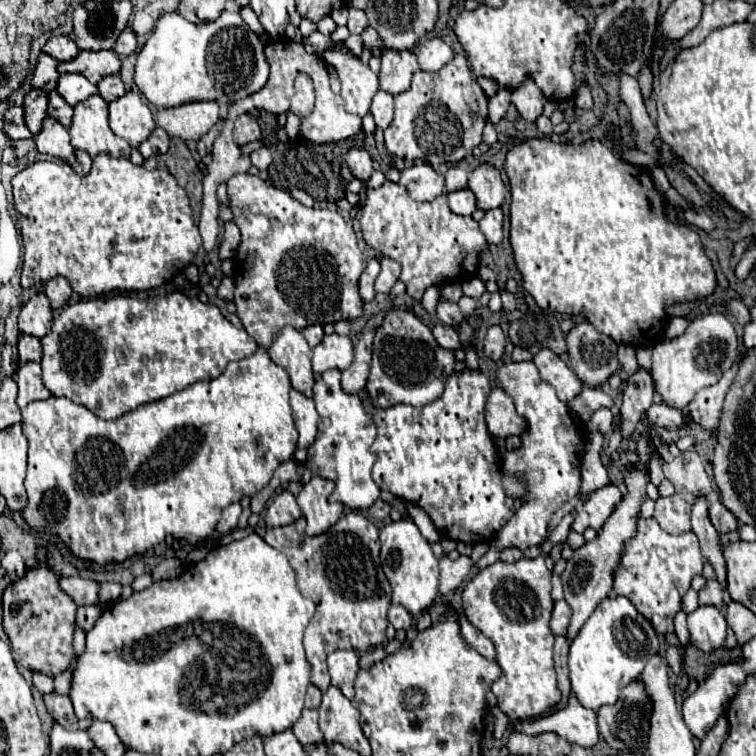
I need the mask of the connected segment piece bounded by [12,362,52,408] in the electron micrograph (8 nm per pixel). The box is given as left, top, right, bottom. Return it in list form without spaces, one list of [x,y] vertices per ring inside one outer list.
[[[26,362],[16,370],[16,376],[12,376],[18,384],[18,406],[24,408],[28,402],[34,400],[46,400],[52,394],[44,388],[40,380],[40,364]]]

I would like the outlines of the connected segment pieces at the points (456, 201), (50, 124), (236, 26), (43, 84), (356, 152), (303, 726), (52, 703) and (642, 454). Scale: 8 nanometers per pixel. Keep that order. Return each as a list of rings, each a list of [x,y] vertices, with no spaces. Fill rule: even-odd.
[[[468,188],[456,190],[456,192],[448,192],[446,196],[448,196],[448,206],[450,206],[450,210],[454,214],[470,216],[476,210],[476,196]]]
[[[46,118],[42,122],[42,132],[34,136],[34,142],[36,142],[40,154],[52,154],[56,158],[62,158],[70,166],[74,166],[76,156],[74,156],[72,144],[70,144],[68,130],[58,120]]]
[[[224,10],[212,22],[192,24],[182,18],[178,12],[162,14],[156,22],[154,32],[142,46],[136,68],[134,68],[134,82],[138,90],[146,96],[148,102],[156,106],[178,106],[190,100],[216,100],[216,102],[236,102],[258,92],[268,80],[268,64],[264,60],[264,40],[260,40],[248,26],[244,30],[244,20],[238,12]]]
[[[40,54],[38,64],[34,68],[34,74],[32,74],[32,86],[40,88],[42,92],[52,92],[58,82],[56,66],[58,66],[56,58],[52,58],[48,54]]]
[[[350,148],[346,154],[346,164],[348,164],[350,172],[362,182],[366,182],[374,172],[372,158],[364,148]]]
[[[304,708],[302,710],[302,716],[300,720],[292,726],[296,738],[300,740],[302,746],[308,746],[308,744],[318,744],[324,740],[320,728],[318,728],[318,712],[316,710],[308,710]]]
[[[52,692],[52,694],[44,696],[44,702],[46,702],[46,708],[56,724],[64,724],[64,728],[72,728],[72,730],[88,730],[92,718],[90,716],[84,720],[76,718],[68,696],[60,696],[60,694]]]
[[[636,434],[636,454],[638,454],[638,460],[646,464],[646,468],[638,468],[636,464],[630,464],[630,468],[626,470],[626,476],[624,476],[626,494],[622,496],[620,504],[616,504],[614,512],[608,516],[608,520],[604,522],[604,526],[596,534],[596,538],[592,542],[586,542],[582,548],[574,550],[572,558],[566,564],[566,570],[560,576],[562,584],[564,584],[564,598],[572,608],[572,620],[570,620],[568,634],[566,634],[568,640],[572,640],[578,634],[578,630],[584,626],[584,622],[594,612],[594,608],[610,594],[616,568],[620,566],[620,556],[624,552],[624,544],[636,536],[638,514],[640,514],[642,504],[648,498],[648,494],[646,494],[646,486],[650,482],[648,464],[660,446],[668,446],[668,444],[654,444],[652,440],[654,438],[650,434]]]

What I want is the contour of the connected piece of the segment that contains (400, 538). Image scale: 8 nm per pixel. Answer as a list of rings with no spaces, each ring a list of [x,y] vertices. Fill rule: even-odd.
[[[408,518],[386,524],[380,530],[380,542],[380,562],[392,586],[392,604],[400,604],[412,614],[422,612],[434,602],[438,594],[438,558],[434,556],[430,544],[422,538],[416,524]]]

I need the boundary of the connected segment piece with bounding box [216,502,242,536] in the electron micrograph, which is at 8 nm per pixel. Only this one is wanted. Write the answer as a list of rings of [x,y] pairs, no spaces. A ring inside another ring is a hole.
[[[240,502],[230,504],[228,508],[224,508],[222,518],[220,518],[220,522],[218,522],[216,530],[218,530],[222,536],[224,536],[224,534],[230,534],[230,532],[236,528],[236,524],[238,524],[240,514],[242,514],[242,506],[240,506]]]

